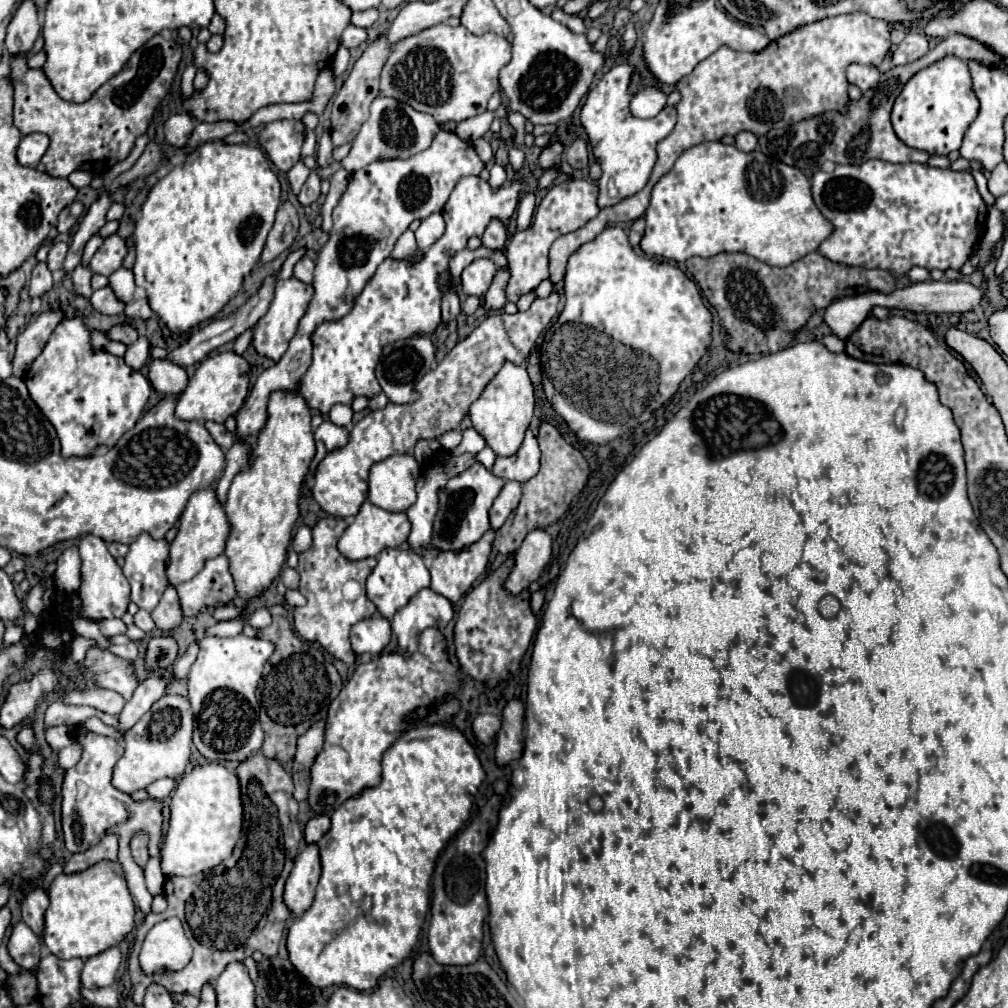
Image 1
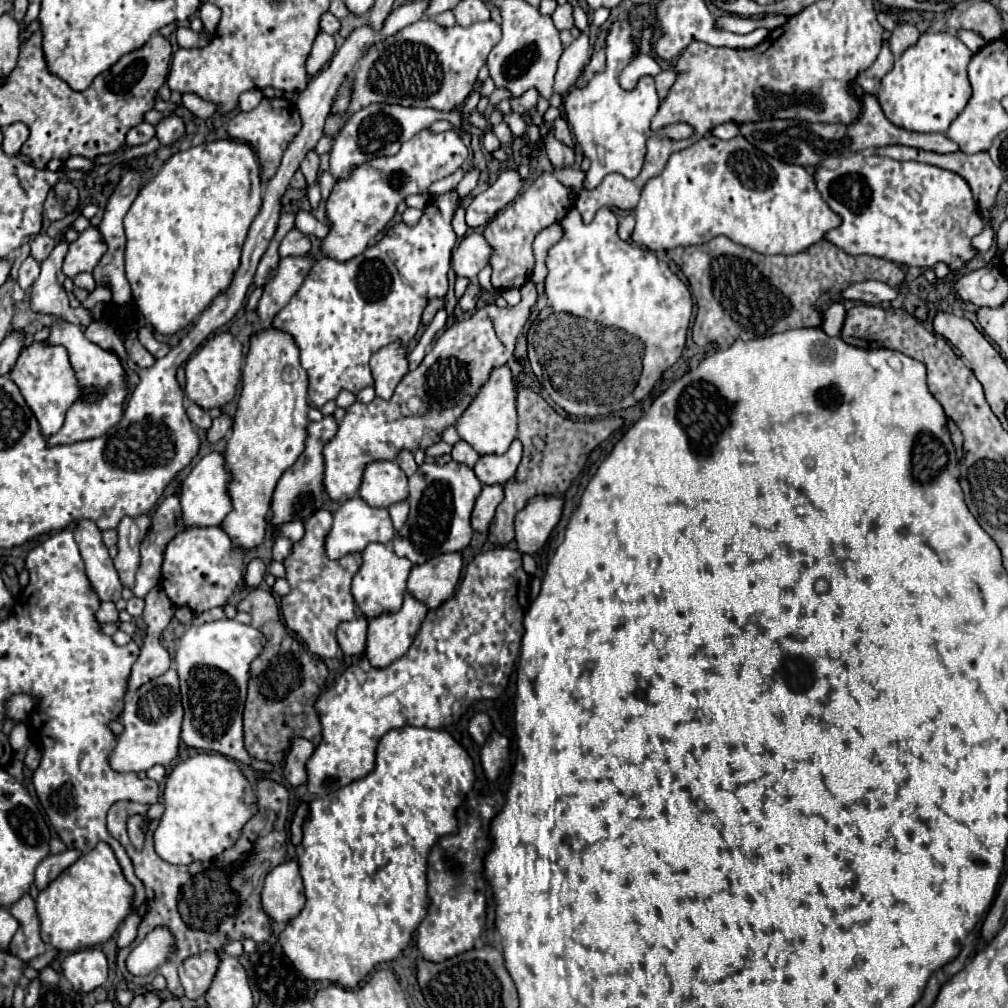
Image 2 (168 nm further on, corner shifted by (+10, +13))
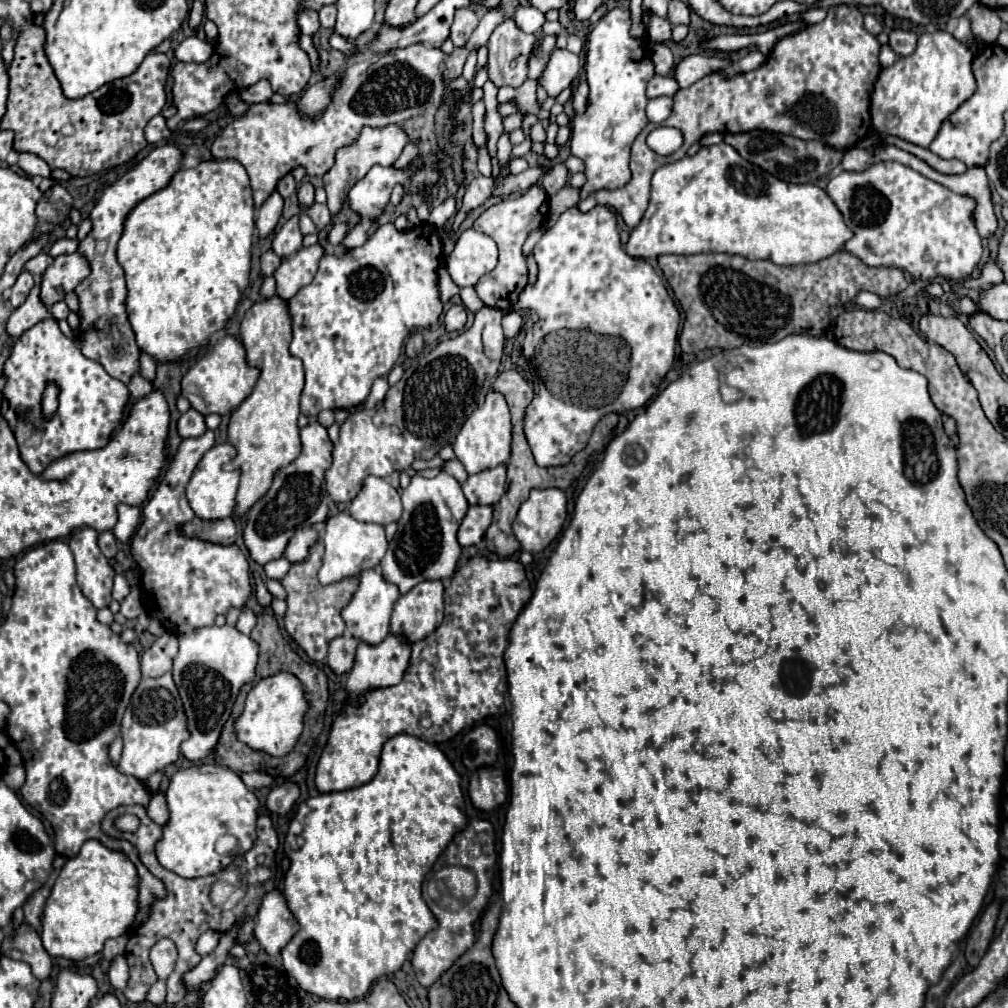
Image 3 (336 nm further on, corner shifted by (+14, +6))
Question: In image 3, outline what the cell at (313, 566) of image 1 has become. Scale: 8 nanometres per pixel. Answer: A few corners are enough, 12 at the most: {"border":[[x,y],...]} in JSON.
{"border":[[324,544],[282,578],[286,632],[314,662],[346,626],[358,578],[318,582]]}

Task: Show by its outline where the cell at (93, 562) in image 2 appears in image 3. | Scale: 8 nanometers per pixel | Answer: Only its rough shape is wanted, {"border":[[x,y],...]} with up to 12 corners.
{"border":[[94,528],[68,544],[78,586],[96,606],[112,602],[114,568]]}

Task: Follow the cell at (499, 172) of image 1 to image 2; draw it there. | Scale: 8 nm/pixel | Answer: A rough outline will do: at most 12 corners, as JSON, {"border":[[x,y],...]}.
{"border":[[472,167],[458,183],[458,195],[464,199],[480,179],[480,169]]}

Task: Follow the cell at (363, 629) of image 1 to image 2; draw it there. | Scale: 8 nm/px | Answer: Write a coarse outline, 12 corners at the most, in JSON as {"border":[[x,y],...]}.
{"border":[[364,615],[338,625],[344,655],[366,649],[368,619]]}

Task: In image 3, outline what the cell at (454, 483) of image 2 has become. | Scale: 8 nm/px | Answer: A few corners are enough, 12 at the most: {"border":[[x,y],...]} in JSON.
{"border":[[446,472],[412,476],[380,568],[406,594],[454,574],[468,512]]}

